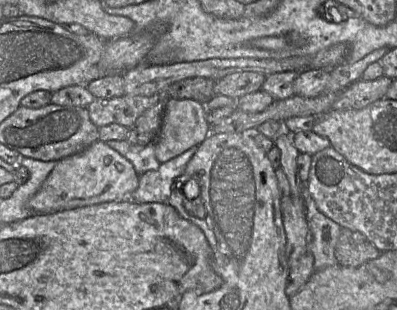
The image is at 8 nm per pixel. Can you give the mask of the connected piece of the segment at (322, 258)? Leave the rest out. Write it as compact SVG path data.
M305 183L302 198L309 229L308 250L314 258L315 271L338 265L335 247L342 227L319 211Z

